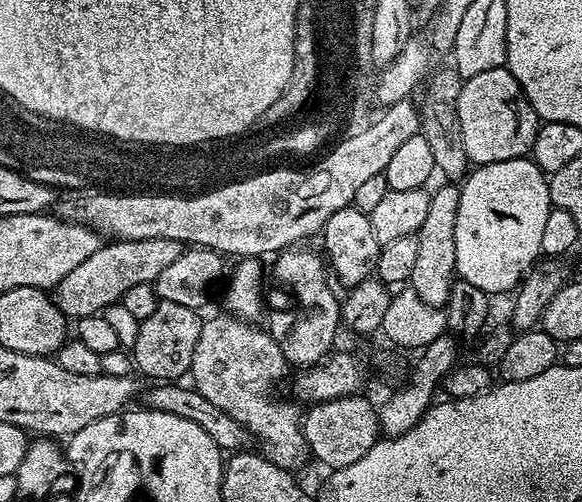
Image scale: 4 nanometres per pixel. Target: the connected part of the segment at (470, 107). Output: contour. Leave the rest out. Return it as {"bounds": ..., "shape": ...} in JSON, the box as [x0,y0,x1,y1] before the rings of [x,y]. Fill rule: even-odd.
{"bounds":[457,66,541,166],"shape":[[[505,66],[464,79],[461,98],[457,98],[457,118],[461,122],[461,142],[465,142],[465,154],[475,166],[526,157],[541,123],[517,78],[513,78]]]}

